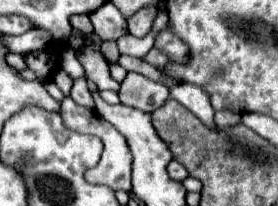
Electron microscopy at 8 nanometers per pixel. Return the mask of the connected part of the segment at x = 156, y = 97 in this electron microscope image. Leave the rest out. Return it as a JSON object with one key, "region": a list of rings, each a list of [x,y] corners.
{"region":[[[127,72],[125,80],[121,82],[119,98],[127,106],[139,108],[143,112],[153,112],[155,108],[159,108],[159,104],[169,98],[169,90],[143,74]]]}

